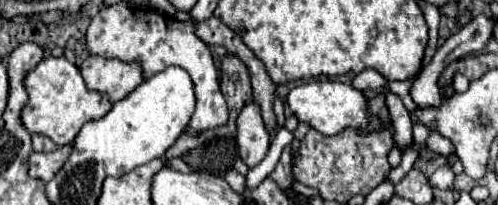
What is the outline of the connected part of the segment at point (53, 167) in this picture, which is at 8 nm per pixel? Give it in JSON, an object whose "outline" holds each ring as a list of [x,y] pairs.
{"outline":[[[63,145],[63,147],[57,147],[55,151],[51,151],[51,153],[31,153],[29,175],[37,177],[45,183],[51,181],[61,171],[61,165],[65,165],[71,151],[73,151],[71,145]]]}

